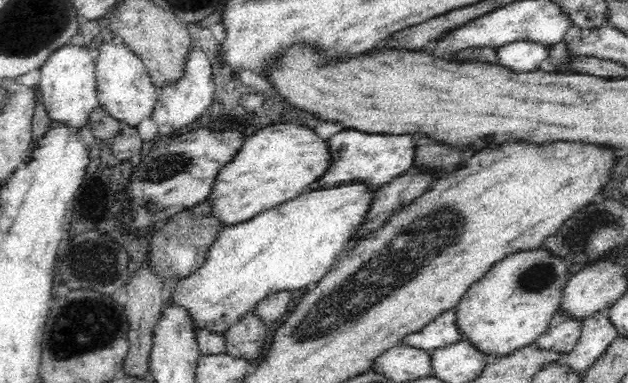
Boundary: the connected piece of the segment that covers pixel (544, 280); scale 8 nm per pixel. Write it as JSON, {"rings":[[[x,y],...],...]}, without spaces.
{"rings":[[[542,246],[518,249],[517,252],[509,252],[507,256],[497,260],[484,276],[466,291],[456,306],[457,324],[460,325],[462,338],[472,340],[472,343],[487,352],[490,358],[505,356],[515,348],[536,341],[537,336],[547,330],[554,314],[560,308],[565,286],[571,275],[569,265],[564,257],[557,256]]]}

